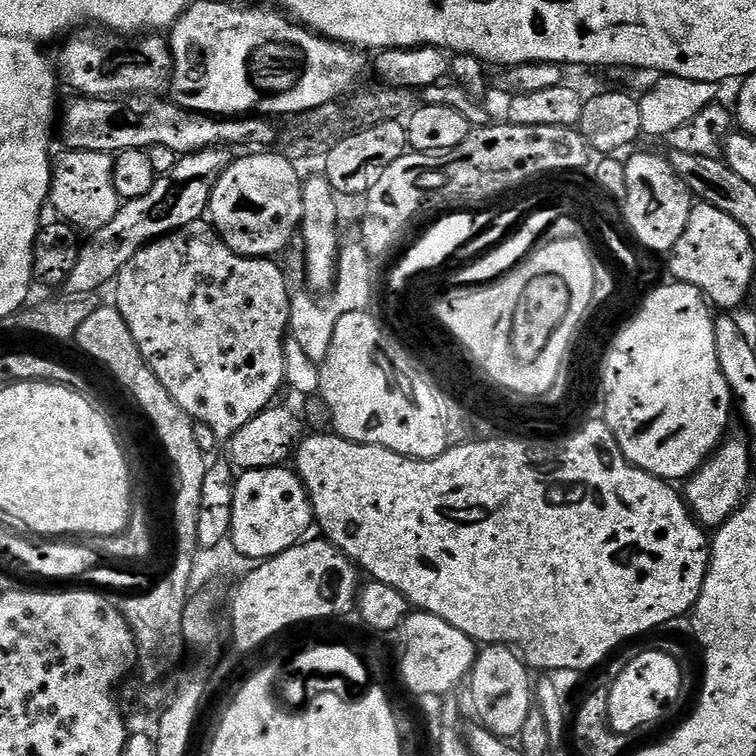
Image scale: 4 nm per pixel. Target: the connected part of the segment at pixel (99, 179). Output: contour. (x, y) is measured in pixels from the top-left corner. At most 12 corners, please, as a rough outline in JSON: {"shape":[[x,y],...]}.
{"shape":[[66,150],[51,207],[97,232],[119,213],[115,157]]}

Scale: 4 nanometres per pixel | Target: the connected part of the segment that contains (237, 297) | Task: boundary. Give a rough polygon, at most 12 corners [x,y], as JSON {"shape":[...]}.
{"shape":[[199,219],[114,281],[144,361],[222,442],[286,384],[294,296]]}

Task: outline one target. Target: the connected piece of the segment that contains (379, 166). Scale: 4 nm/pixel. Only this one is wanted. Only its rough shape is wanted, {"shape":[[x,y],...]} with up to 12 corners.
{"shape":[[401,121],[364,128],[323,157],[341,197],[363,197],[409,151]]}

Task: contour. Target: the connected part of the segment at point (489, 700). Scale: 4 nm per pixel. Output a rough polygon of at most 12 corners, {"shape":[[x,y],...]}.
{"shape":[[505,644],[476,653],[466,688],[508,742],[534,711],[530,669]]}

